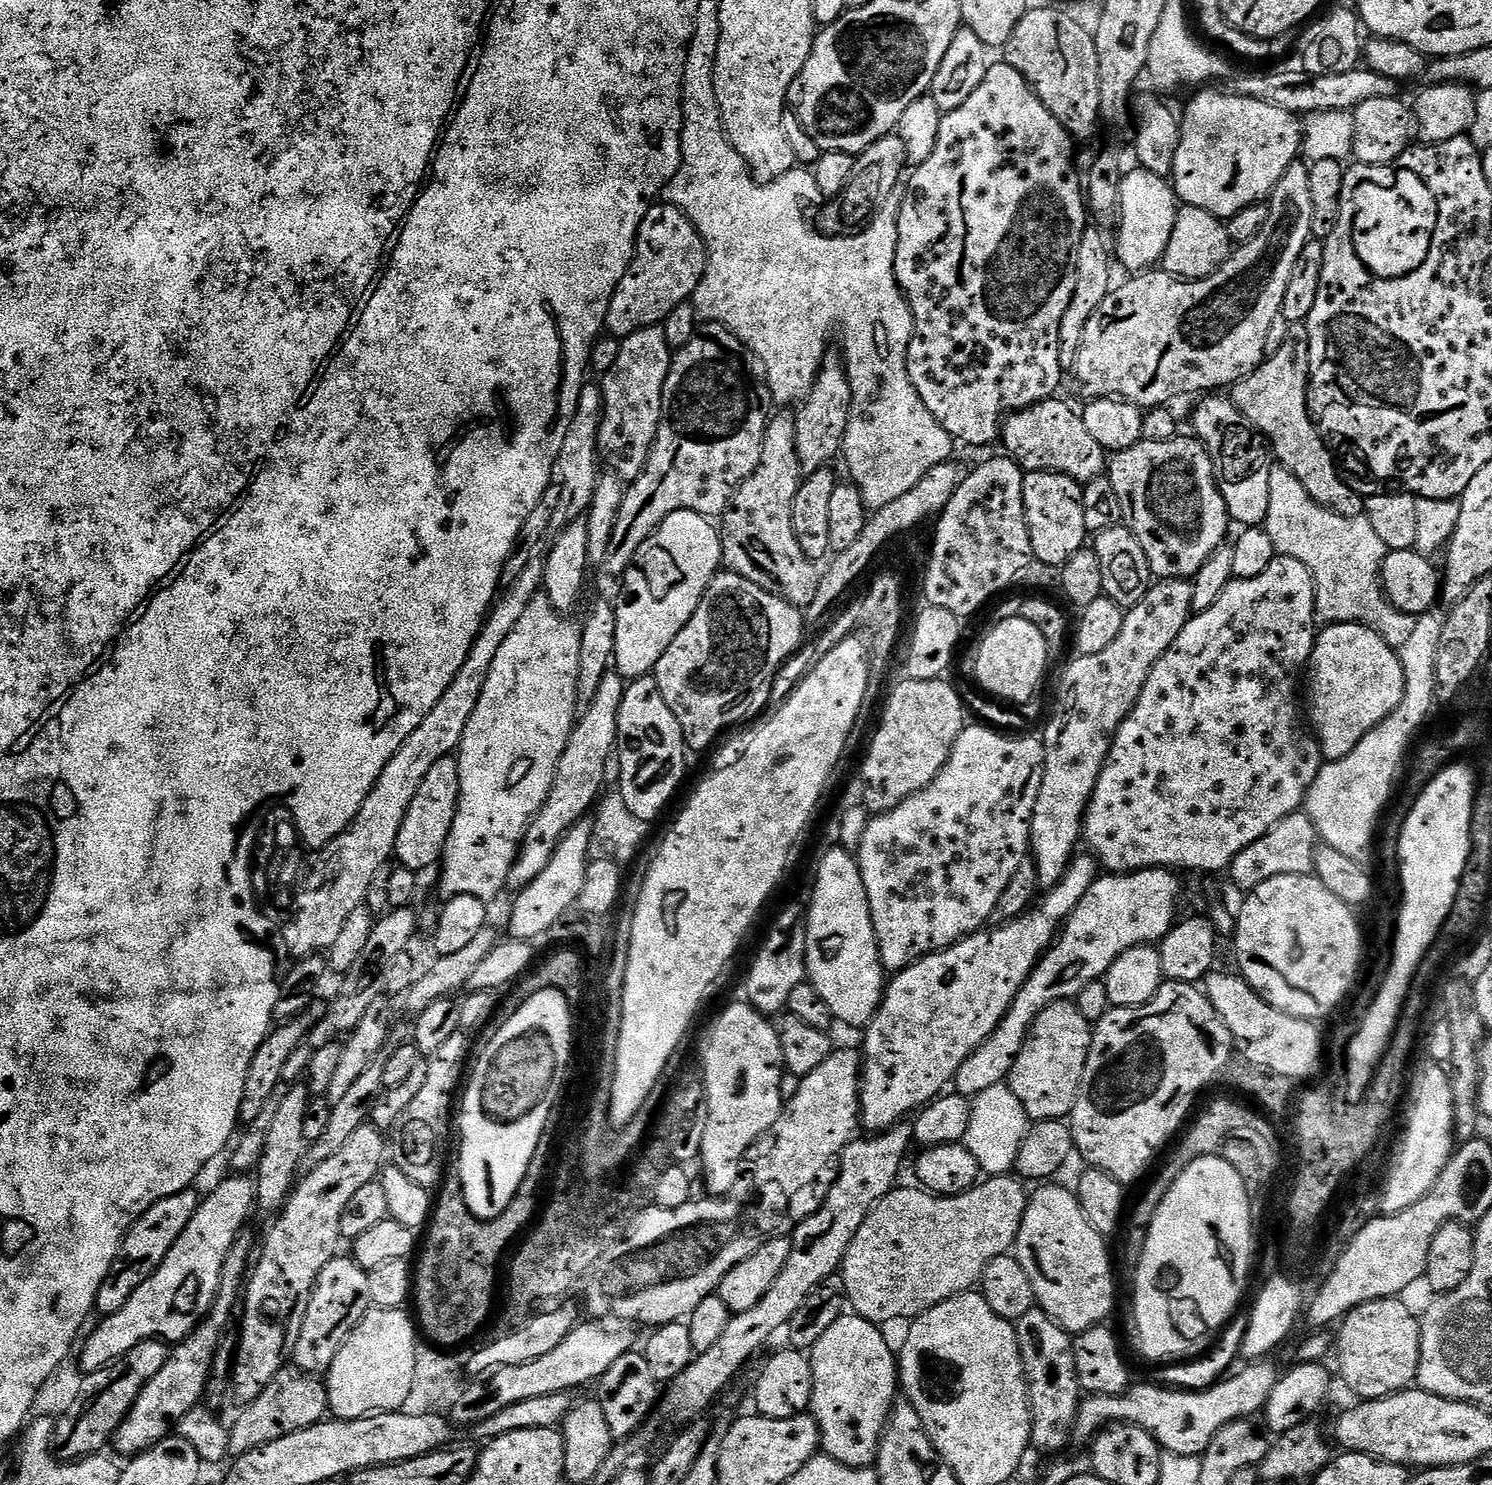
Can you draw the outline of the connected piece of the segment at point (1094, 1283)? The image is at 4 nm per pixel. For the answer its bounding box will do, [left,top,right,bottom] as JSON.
[1014,1182,1116,1334]

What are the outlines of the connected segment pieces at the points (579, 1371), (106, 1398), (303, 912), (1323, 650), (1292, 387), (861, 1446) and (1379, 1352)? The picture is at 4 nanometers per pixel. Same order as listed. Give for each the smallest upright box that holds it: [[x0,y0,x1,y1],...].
[[450,1318,636,1429],[58,1340,170,1462],[290,558,544,957],[1306,624,1404,761],[1230,323,1365,516],[810,1314,898,1468],[1334,1298,1420,1401]]

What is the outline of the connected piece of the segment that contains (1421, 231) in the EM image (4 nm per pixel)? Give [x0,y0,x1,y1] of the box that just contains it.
[1350,157,1438,274]

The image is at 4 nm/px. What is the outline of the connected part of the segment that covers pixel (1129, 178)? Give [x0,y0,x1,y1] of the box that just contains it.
[1114,166,1178,270]

